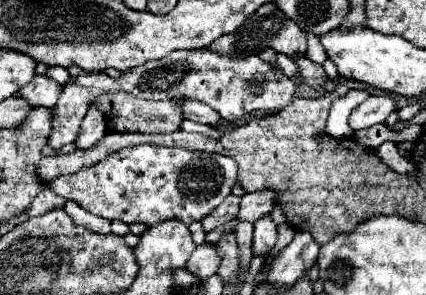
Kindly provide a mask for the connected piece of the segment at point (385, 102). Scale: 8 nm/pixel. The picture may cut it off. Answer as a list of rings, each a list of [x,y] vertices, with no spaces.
[[[387,92],[381,94],[373,94],[367,102],[363,102],[361,106],[357,106],[351,116],[349,116],[349,126],[353,130],[363,130],[369,128],[373,124],[383,122],[389,112],[393,110],[393,98]]]

